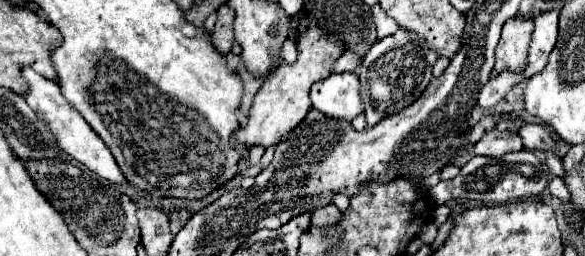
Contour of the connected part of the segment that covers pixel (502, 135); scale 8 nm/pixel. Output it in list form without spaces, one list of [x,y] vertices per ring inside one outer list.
[[[487,130],[483,134],[483,138],[473,146],[475,154],[483,154],[483,156],[491,156],[491,158],[501,158],[503,154],[511,152],[511,150],[521,150],[521,138],[517,132],[511,130]]]

